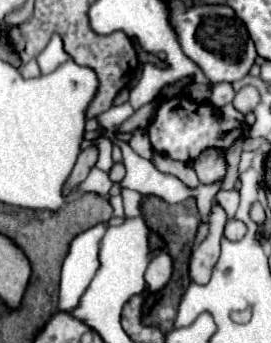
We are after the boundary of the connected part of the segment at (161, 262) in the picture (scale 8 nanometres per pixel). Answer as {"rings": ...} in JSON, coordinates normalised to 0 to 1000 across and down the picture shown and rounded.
{"rings":[[[594,741],[594,746],[565,752],[557,776],[542,781],[542,799],[535,799],[542,845],[550,851],[587,851],[631,816],[631,799],[638,799],[638,781],[631,781],[624,741]]]}

